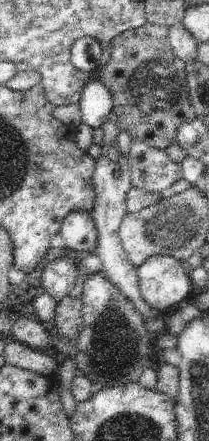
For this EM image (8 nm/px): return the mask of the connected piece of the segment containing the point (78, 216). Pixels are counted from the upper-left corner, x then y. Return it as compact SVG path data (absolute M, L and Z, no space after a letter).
M72 211L63 219L59 233L68 249L95 252L98 233L89 211Z

